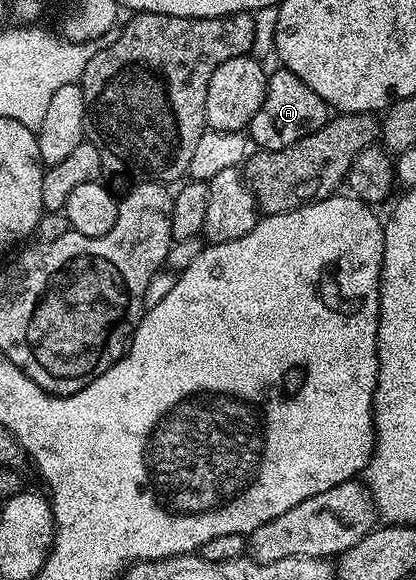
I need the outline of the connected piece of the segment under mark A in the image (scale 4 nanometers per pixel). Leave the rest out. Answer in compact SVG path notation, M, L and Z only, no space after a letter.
M278 67L275 73L271 72L266 79L266 94L264 103L260 103L260 111L250 121L248 137L254 141L259 150L283 149L300 139L304 135L312 135L320 127L324 127L328 120L328 106L304 79L292 75L285 67Z

